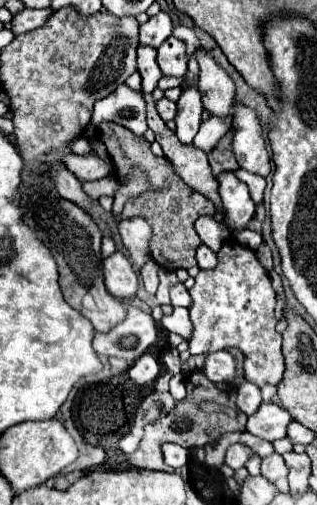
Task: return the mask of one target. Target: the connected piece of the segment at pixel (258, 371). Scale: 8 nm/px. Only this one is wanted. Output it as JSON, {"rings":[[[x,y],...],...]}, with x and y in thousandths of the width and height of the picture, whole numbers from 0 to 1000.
{"rings":[[[710,481],[691,501],[678,533],[634,533],[615,564],[596,572],[609,588],[603,636],[609,667],[596,671],[596,699],[678,699],[697,691],[760,691],[773,703],[773,747],[830,766],[836,758],[874,762],[893,747],[886,663],[868,655],[868,576],[855,549],[811,517],[804,497],[760,481]]]}

